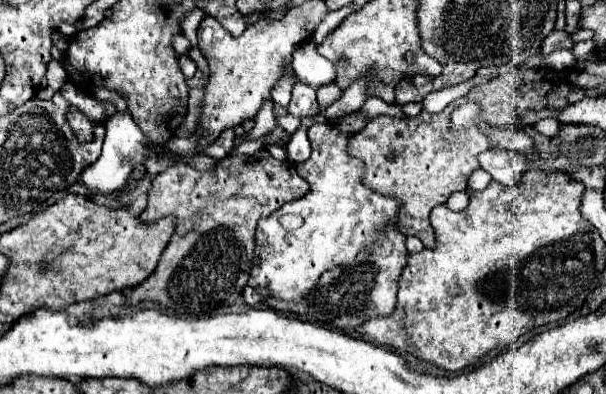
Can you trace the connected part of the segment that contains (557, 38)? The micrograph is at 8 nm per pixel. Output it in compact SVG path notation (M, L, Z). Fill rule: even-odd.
M552 31L546 39L544 39L544 43L542 43L542 49L540 49L540 55L550 55L552 51L556 51L556 49L572 49L574 47L574 41L572 41L572 37L570 37L570 33L568 31Z

